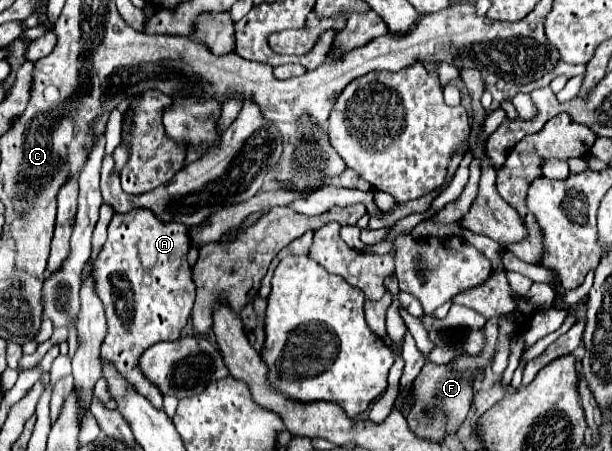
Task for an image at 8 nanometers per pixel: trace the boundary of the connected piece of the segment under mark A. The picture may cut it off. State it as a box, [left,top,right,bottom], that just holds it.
[93,209,195,409]

